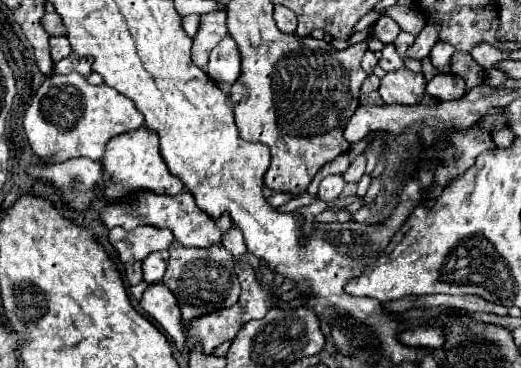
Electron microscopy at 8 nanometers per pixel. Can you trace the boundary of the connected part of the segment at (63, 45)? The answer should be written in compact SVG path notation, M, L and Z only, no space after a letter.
M50 37L50 53L52 53L52 61L58 63L60 59L70 55L70 43L66 37Z

